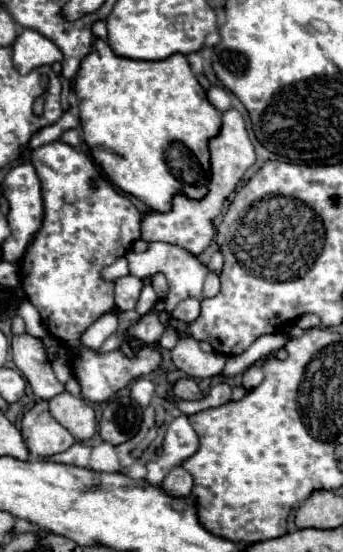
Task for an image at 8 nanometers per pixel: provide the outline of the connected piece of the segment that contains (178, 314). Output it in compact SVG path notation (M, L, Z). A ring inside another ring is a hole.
M187 298L187 300L177 304L177 308L171 312L171 316L175 320L181 320L181 322L193 322L199 316L199 310L201 310L201 300L199 298Z

